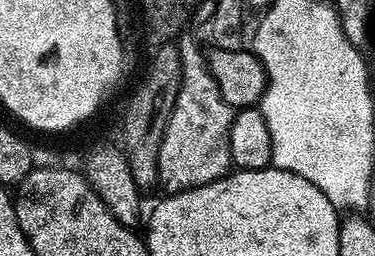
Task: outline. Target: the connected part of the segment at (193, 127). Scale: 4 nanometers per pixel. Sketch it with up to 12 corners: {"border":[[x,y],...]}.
{"border":[[197,37],[177,40],[183,81],[157,158],[167,194],[232,167],[233,109]]}

